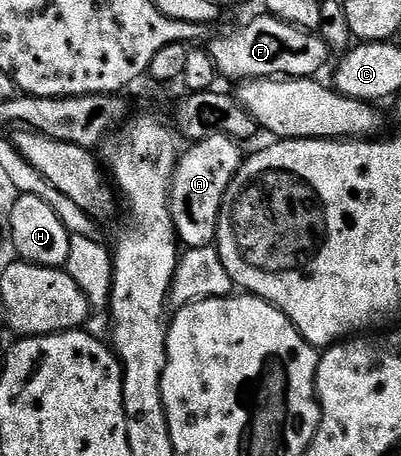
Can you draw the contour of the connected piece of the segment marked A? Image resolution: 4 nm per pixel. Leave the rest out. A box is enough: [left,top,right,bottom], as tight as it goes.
[169,133,243,248]

